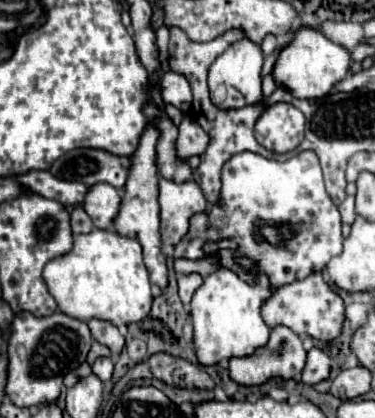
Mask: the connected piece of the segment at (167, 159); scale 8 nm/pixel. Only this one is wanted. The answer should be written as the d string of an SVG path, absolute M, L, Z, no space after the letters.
M166 115L156 117L156 125L154 127L160 131L160 139L158 139L158 145L156 145L156 167L158 167L158 173L164 179L170 179L174 183L188 181L192 177L192 169L190 169L188 161L180 159L176 155L178 127Z

